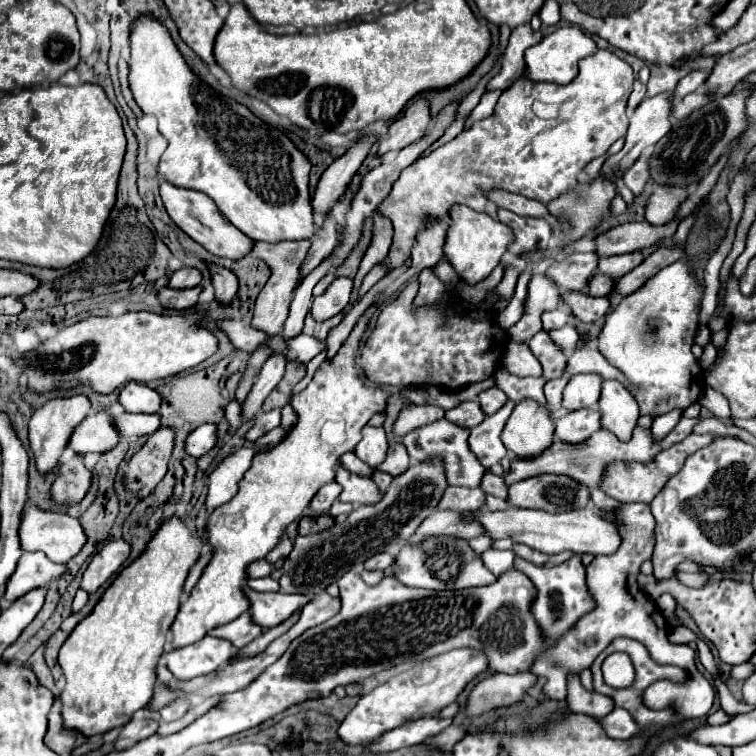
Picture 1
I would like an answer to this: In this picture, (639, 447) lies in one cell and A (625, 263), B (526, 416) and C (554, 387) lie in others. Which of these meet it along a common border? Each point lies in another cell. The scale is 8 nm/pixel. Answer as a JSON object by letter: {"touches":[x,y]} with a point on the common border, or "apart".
{"A":"apart","B":{"touches":[533,456]},"C":"apart"}

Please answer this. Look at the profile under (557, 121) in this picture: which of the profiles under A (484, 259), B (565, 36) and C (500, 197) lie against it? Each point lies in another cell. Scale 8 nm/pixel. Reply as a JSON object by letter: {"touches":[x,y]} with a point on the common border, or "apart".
{"A":{"touches":[463,204]},"B":{"touches":[561,84]},"C":{"touches":[513,192]}}

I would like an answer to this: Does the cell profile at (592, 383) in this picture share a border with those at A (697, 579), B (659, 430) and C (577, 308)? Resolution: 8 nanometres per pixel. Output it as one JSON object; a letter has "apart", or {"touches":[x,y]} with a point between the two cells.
{"A":"apart","B":"apart","C":"apart"}

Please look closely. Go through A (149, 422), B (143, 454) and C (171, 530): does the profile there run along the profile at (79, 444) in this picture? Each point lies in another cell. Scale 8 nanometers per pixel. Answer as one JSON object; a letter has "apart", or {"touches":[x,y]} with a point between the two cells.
{"A":{"touches":[115,424]},"B":"apart","C":"apart"}

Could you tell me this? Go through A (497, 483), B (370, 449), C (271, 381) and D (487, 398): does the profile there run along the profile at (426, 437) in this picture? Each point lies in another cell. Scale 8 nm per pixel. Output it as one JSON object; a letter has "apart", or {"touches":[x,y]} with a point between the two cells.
{"A":{"touches":[481,478]},"B":"apart","C":"apart","D":"apart"}

